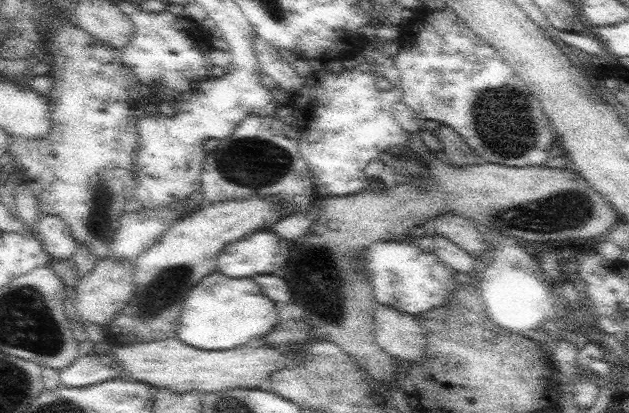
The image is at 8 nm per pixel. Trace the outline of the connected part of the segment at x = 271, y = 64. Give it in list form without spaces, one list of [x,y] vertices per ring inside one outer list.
[[[255,37],[253,41],[255,47],[255,57],[259,61],[261,73],[269,75],[281,89],[285,89],[289,95],[299,91],[305,85],[305,79],[297,73],[293,61],[283,61],[277,53],[275,47],[271,47],[269,43],[265,43],[265,39]]]

